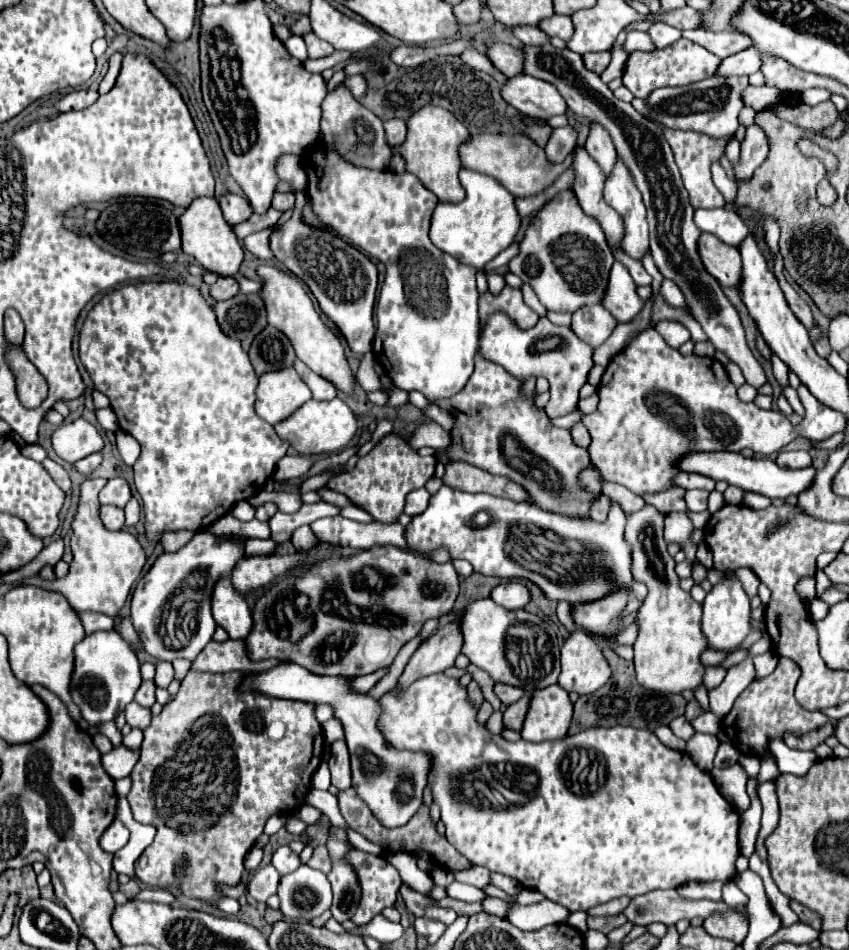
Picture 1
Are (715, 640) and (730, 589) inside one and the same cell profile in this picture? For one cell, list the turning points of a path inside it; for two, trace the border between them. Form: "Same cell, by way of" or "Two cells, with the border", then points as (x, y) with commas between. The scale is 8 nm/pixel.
Same cell, by way of (719, 638), (740, 598)

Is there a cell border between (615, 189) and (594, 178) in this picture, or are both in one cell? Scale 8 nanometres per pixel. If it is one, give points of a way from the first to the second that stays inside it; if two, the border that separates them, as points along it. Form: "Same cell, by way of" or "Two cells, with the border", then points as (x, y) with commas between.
Two cells, with the border (607, 175), (603, 191), (604, 198), (620, 214), (623, 220), (625, 234), (622, 240), (622, 249)

